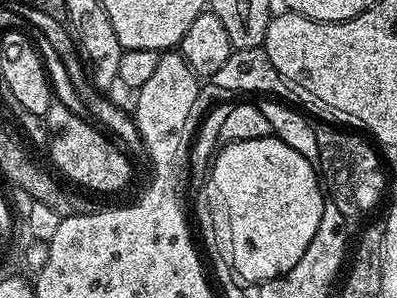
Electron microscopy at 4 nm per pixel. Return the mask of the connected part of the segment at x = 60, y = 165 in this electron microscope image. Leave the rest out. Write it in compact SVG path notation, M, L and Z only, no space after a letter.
M55 103L43 118L47 130L47 150L49 149L49 157L54 165L52 168L66 182L74 181L85 189L94 189L97 193L119 192L133 173L128 159L125 158L126 150L116 140L106 136L92 120L86 119L74 109Z

